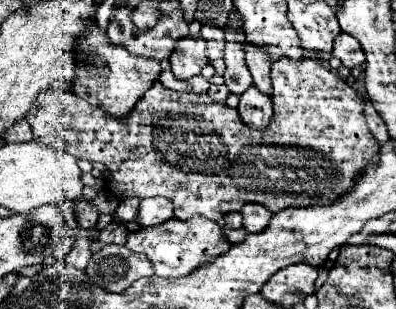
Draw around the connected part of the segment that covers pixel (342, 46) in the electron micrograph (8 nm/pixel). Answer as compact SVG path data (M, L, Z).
M339 34L333 46L333 54L343 62L343 66L353 68L353 66L361 66L365 62L365 54L361 50L361 44L349 36L349 34Z

